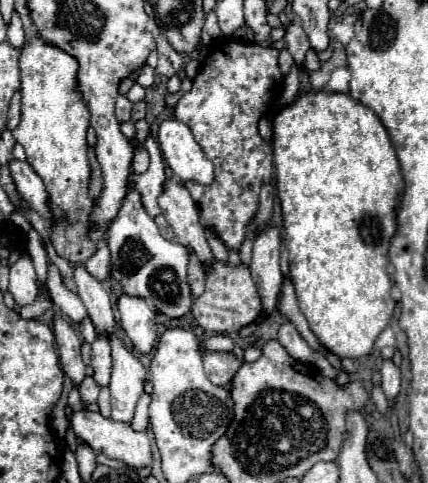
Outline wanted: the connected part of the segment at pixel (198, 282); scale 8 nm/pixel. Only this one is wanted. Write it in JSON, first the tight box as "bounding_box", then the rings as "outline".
{"bounding_box":[187,253,205,299],"outline":[[[189,253],[189,275],[187,275],[187,281],[189,281],[189,287],[191,287],[191,297],[193,299],[201,297],[203,287],[205,287],[205,271],[203,271],[203,267],[199,265],[199,261],[197,261],[197,257],[193,253]]]}

